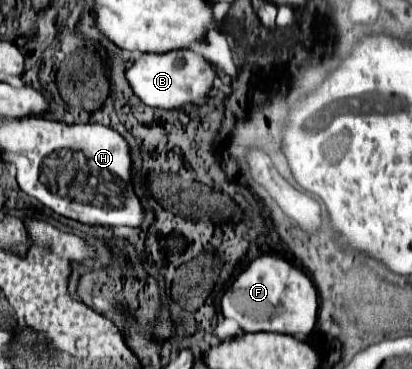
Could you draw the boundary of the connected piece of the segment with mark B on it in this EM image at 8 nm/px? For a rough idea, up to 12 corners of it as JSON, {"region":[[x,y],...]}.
{"region":[[188,51],[142,55],[126,81],[148,107],[206,99],[216,73]]}

